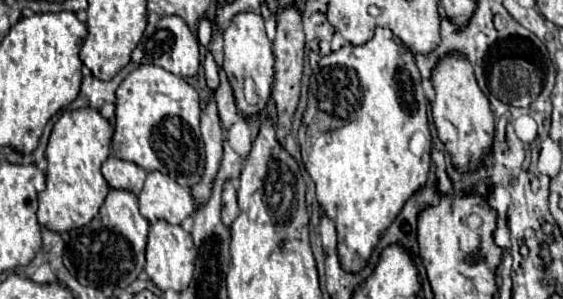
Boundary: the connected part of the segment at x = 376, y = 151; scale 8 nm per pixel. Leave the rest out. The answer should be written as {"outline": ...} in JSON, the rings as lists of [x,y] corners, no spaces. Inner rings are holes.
{"outline":[[[377,29],[375,37],[361,47],[345,45],[329,57],[323,57],[319,69],[319,75],[313,77],[309,87],[309,101],[303,125],[299,127],[299,145],[303,165],[317,187],[317,201],[323,213],[335,221],[341,267],[357,273],[367,265],[381,235],[397,219],[403,205],[427,183],[431,167],[427,99],[421,89],[415,55],[405,51],[389,29]],[[321,125],[327,125],[329,131],[317,133]]]}

